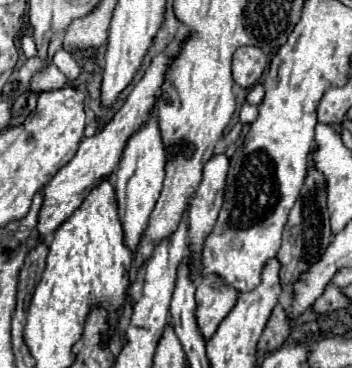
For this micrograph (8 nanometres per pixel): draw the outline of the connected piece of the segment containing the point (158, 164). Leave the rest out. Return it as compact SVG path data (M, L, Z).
M150 116L144 126L130 136L130 140L124 146L122 158L118 162L118 170L116 170L116 198L118 198L118 212L120 212L120 220L124 226L124 234L126 234L126 244L130 246L130 250L136 248L150 212L154 210L154 204L160 196L162 190L162 180L164 180L164 162L166 162L166 152L164 152L164 144L160 138L160 130L158 130L158 122L154 116Z

